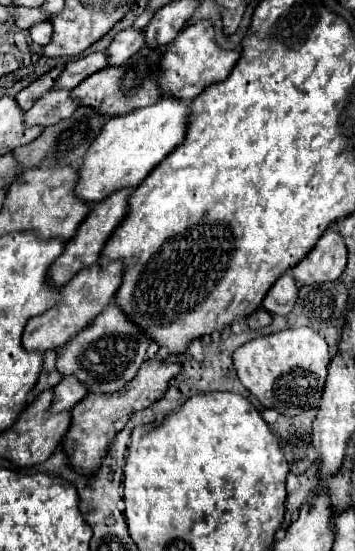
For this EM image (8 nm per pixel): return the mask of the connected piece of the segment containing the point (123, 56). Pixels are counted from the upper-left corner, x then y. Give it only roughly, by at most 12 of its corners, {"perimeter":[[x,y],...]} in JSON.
{"perimeter":[[121,30],[107,48],[109,66],[125,64],[145,44],[145,32]]}

